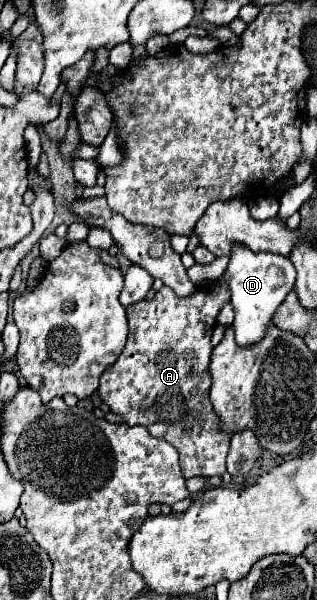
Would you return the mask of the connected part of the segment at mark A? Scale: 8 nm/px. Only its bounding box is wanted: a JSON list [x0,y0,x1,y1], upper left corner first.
[99,279,231,477]

